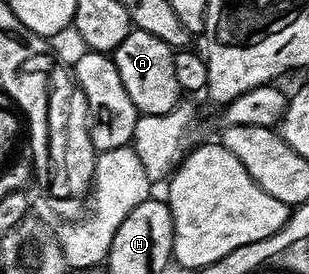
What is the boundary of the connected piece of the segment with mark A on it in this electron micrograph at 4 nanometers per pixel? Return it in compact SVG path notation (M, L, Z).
M133 28L114 50L113 57L117 73L121 75L121 84L125 84L125 92L129 92L129 100L133 100L140 115L164 114L180 105L182 98L179 97L184 97L185 91L181 84L177 84L176 69L173 68L175 50L165 44L161 36Z

